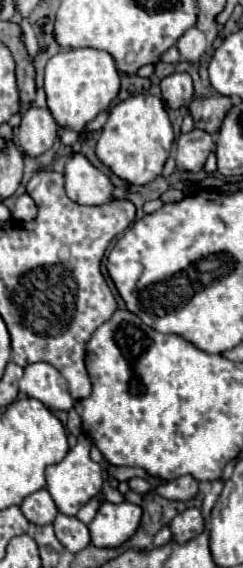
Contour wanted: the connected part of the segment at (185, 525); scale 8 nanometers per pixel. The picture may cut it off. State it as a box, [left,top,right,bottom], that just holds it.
[169,507,205,545]

